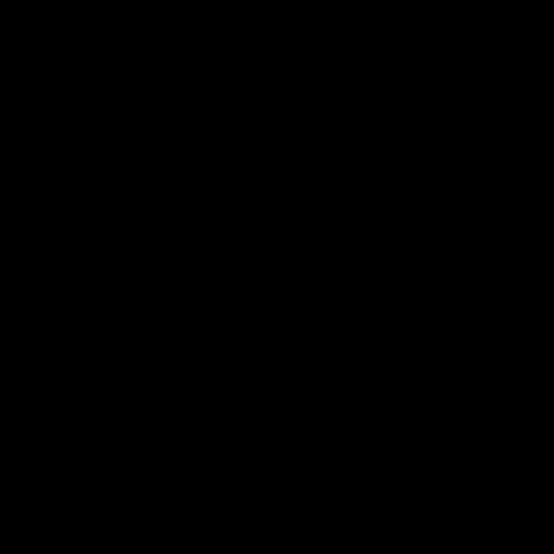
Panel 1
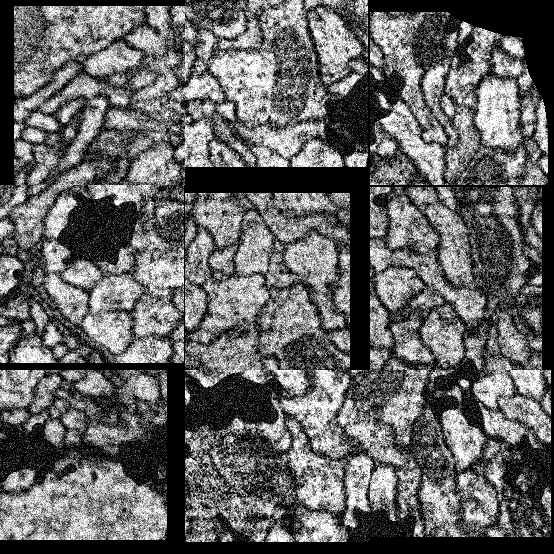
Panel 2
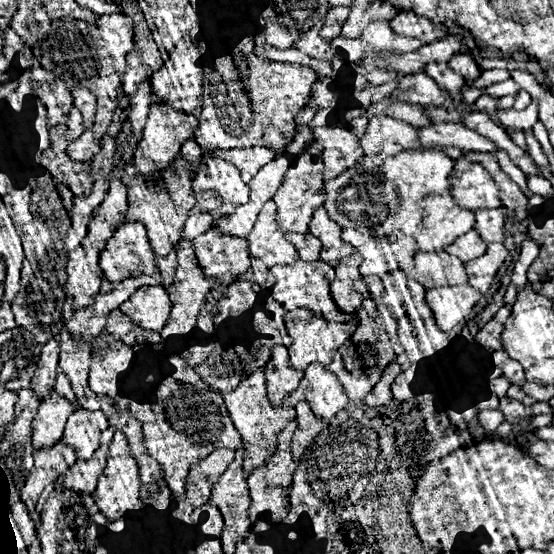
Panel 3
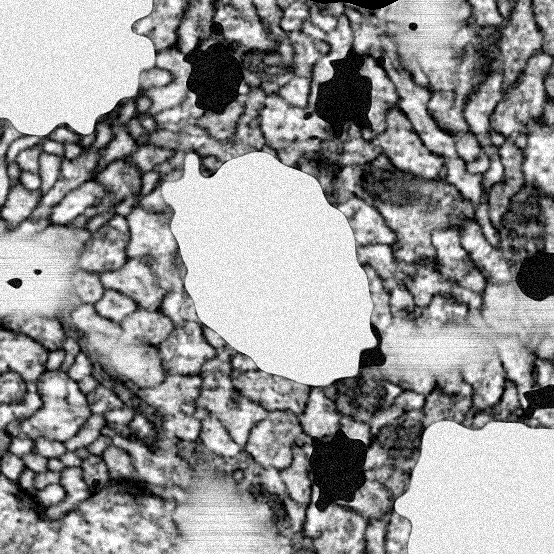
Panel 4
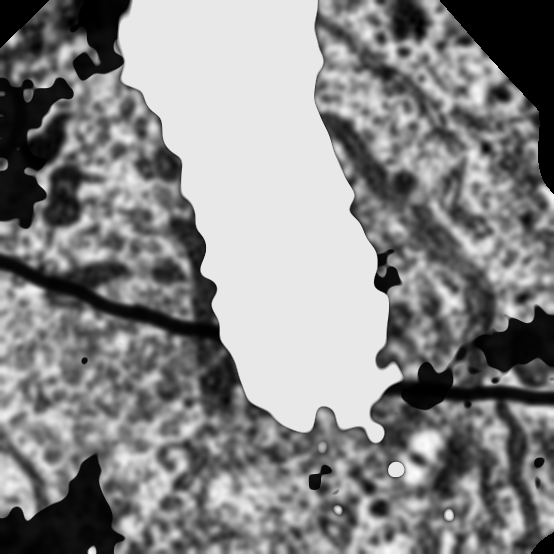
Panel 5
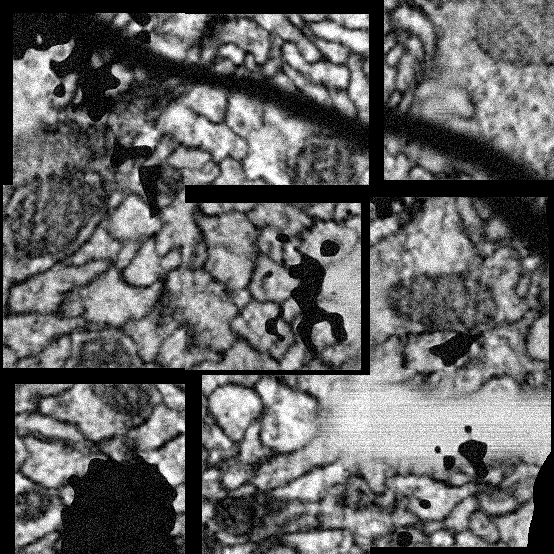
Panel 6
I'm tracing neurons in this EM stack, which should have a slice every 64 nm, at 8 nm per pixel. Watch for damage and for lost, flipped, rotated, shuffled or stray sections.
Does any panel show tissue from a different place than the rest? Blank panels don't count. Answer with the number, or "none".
5

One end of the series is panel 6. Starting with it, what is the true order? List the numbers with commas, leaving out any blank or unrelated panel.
6, 3, 2, 4

